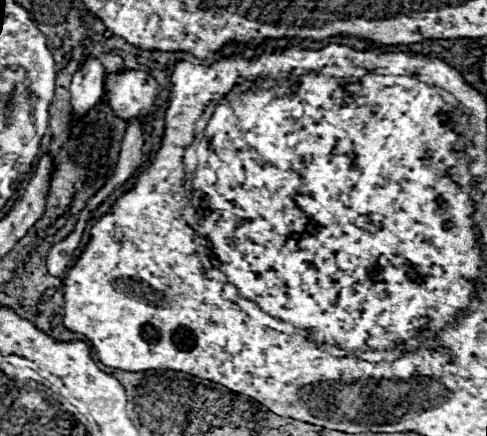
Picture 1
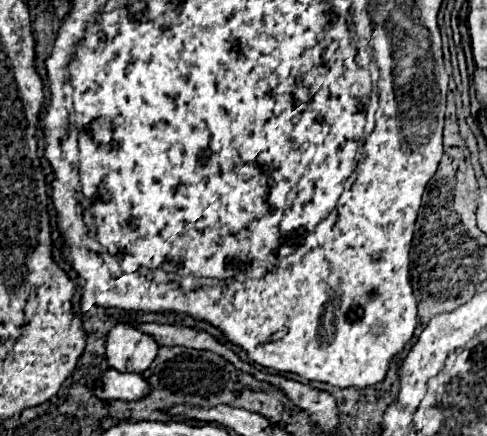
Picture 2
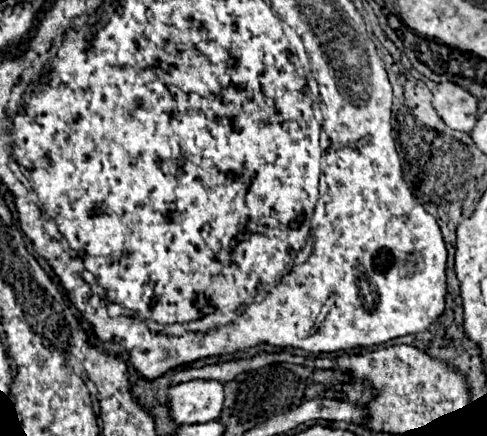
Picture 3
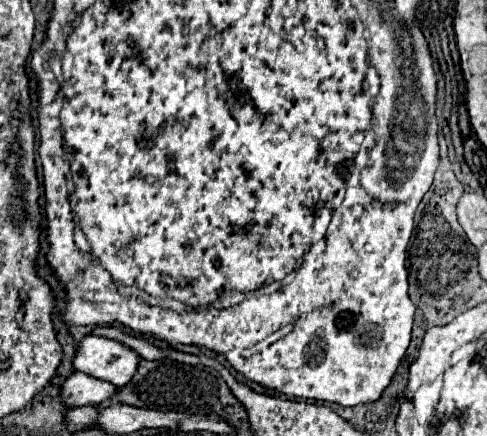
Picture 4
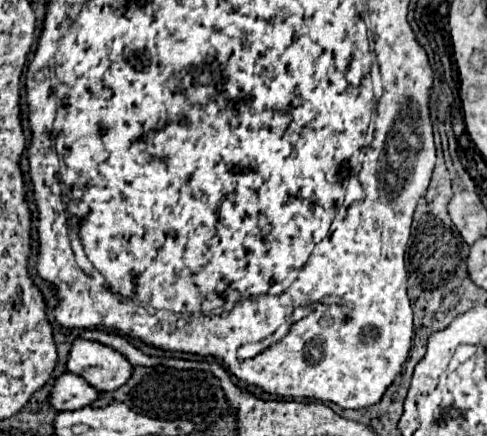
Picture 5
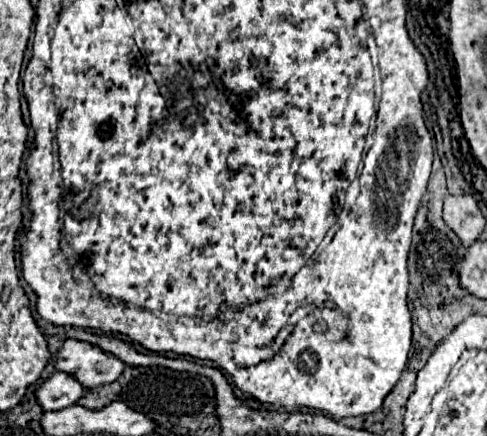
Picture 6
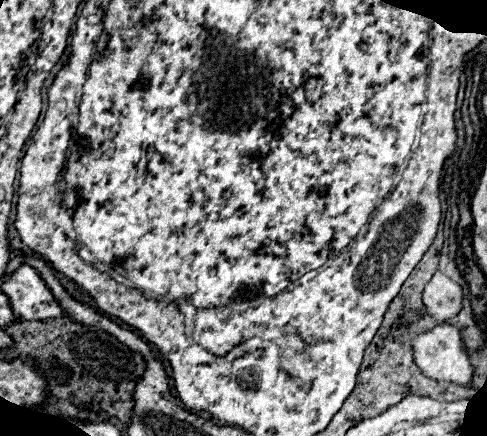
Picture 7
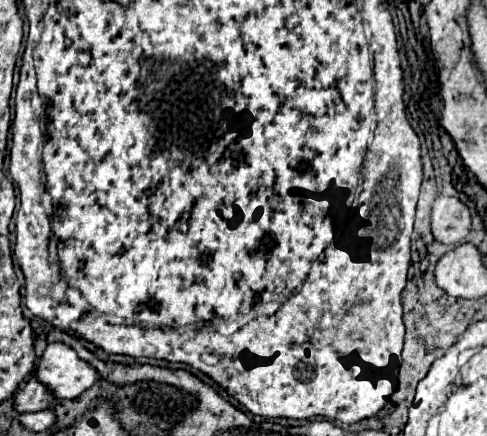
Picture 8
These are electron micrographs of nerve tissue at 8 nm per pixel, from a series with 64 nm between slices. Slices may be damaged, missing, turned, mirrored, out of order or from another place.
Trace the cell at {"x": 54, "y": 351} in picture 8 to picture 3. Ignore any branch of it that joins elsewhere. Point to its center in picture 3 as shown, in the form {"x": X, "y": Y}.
{"x": 200, "y": 401}

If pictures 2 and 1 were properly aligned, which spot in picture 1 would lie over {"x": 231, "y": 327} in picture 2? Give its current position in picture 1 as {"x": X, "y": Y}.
{"x": 133, "y": 187}

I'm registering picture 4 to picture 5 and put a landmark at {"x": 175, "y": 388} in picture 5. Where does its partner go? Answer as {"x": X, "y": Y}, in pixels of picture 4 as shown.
{"x": 175, "y": 386}

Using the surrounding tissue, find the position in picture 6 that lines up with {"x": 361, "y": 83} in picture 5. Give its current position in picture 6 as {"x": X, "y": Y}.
{"x": 360, "y": 85}

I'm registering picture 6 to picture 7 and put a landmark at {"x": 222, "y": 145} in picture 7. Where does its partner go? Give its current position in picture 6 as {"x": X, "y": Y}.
{"x": 196, "y": 156}

